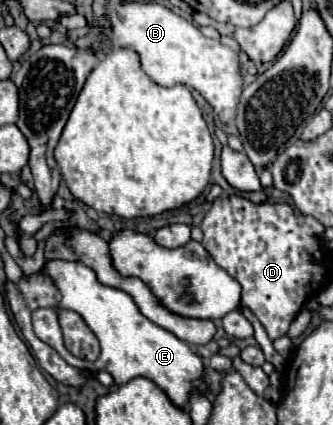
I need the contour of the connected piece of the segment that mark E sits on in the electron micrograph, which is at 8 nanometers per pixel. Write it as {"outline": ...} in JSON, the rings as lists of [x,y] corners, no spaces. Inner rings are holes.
{"outline":[[[46,260],[44,266],[42,266],[42,274],[50,276],[54,286],[60,290],[60,294],[62,294],[60,308],[68,308],[68,310],[78,312],[82,316],[82,320],[86,322],[86,326],[96,334],[96,338],[100,342],[98,360],[94,360],[94,362],[80,360],[64,348],[62,332],[60,332],[54,310],[36,312],[36,318],[32,316],[32,326],[34,326],[36,336],[42,342],[50,344],[70,366],[86,368],[86,370],[92,370],[92,372],[106,370],[108,374],[112,374],[116,386],[122,386],[122,384],[130,382],[130,378],[138,378],[138,376],[150,378],[172,398],[174,404],[178,404],[182,408],[186,408],[192,388],[200,388],[202,392],[206,390],[206,386],[202,382],[202,370],[204,370],[202,358],[196,356],[172,332],[168,332],[168,330],[156,326],[154,322],[150,322],[138,310],[138,306],[134,304],[134,300],[126,292],[100,284],[94,270],[90,270],[88,266],[84,266],[78,260],[76,262]]]}

